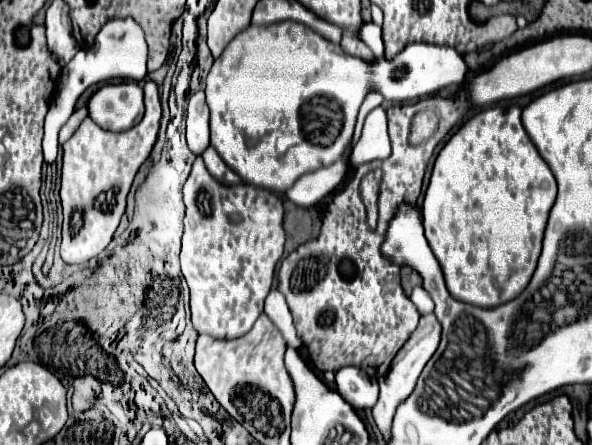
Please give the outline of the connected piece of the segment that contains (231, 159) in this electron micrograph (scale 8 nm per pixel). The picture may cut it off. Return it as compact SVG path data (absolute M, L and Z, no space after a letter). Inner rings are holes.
M280 21L266 27L250 25L228 43L205 80L212 147L244 183L284 193L302 175L332 165L344 157L352 145L358 109L370 91L382 93L386 101L414 101L446 87L460 85L466 79L466 71L464 57L454 47L446 45L410 43L394 59L376 57L374 61L364 61L346 55L340 45L330 43L296 21Z

